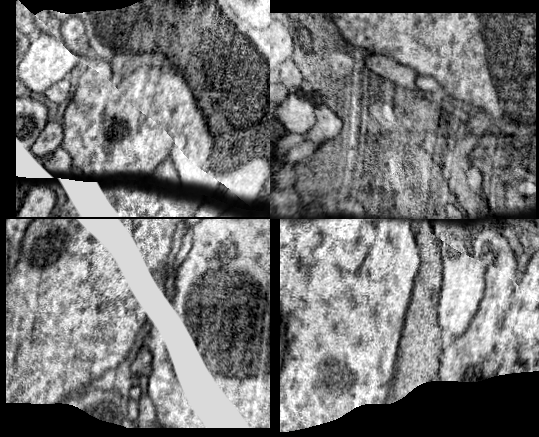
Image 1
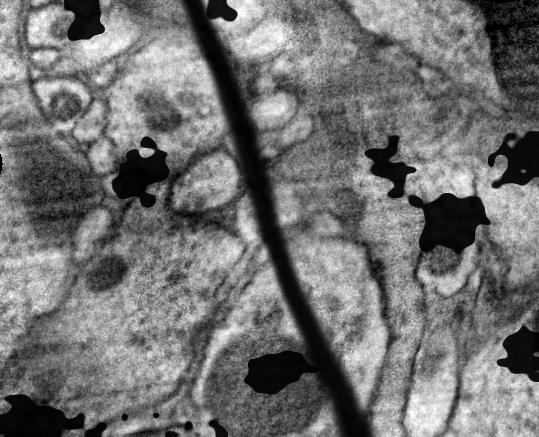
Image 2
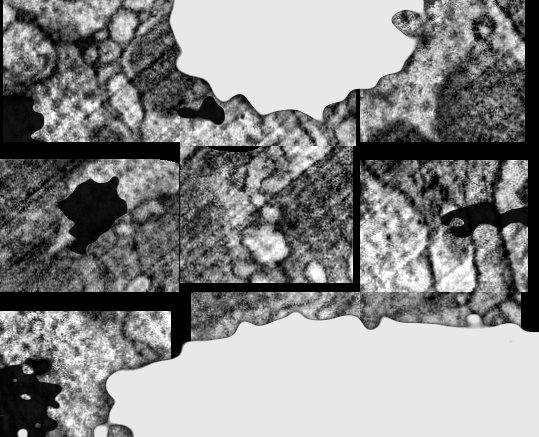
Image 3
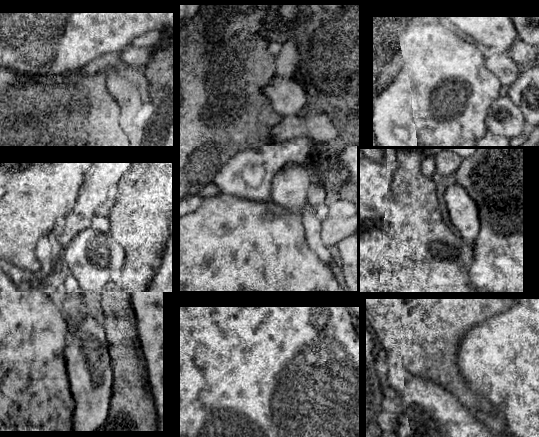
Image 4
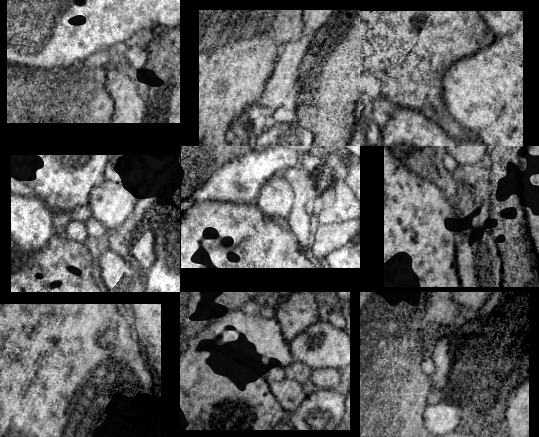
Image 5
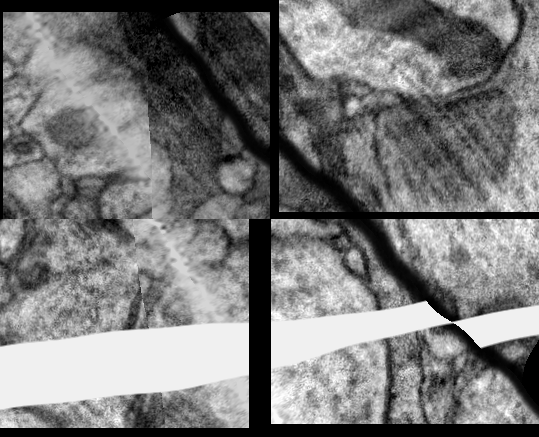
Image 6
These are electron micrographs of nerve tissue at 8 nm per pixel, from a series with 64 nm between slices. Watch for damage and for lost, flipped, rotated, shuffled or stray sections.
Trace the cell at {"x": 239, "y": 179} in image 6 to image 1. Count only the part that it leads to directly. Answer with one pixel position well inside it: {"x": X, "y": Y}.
{"x": 295, "y": 115}

